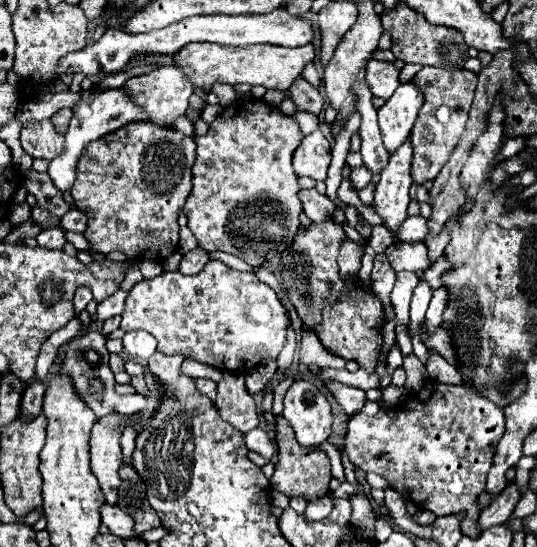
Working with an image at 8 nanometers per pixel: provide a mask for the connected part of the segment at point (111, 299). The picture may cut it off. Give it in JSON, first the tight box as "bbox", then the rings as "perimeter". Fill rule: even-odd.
{"bbox":[92,290,128,328],"perimeter":[[[118,290],[118,292],[114,292],[112,296],[108,296],[104,302],[100,302],[100,304],[98,304],[98,322],[92,324],[92,328],[98,328],[98,326],[102,326],[104,320],[122,314],[122,312],[124,312],[126,296],[128,296],[128,292]]]}

